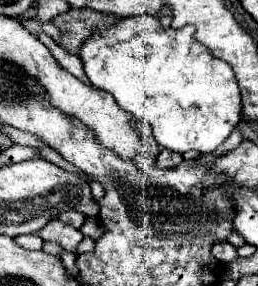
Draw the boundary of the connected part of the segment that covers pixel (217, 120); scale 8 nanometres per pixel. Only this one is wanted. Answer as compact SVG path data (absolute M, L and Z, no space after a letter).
M129 16L119 18L113 26L105 30L95 30L81 46L79 58L83 62L83 72L89 82L101 90L115 96L115 102L125 112L133 114L135 120L151 124L153 136L159 146L173 152L201 150L211 152L227 140L231 130L239 122L239 88L233 80L233 70L223 60L215 58L209 48L197 44L185 30L163 28L153 16Z

